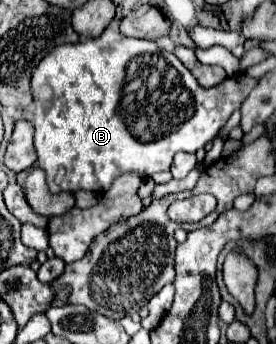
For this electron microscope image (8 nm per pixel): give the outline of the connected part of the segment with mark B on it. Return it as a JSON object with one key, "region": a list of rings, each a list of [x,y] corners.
{"region":[[[113,23],[97,39],[55,47],[55,51],[47,53],[43,63],[35,69],[31,89],[36,105],[33,126],[38,166],[47,173],[52,193],[75,193],[79,189],[101,193],[111,187],[115,177],[127,171],[137,171],[141,177],[151,177],[157,171],[169,171],[175,153],[195,153],[215,139],[231,113],[241,107],[255,83],[257,79],[241,73],[241,77],[227,77],[217,87],[203,89],[173,53],[161,51],[155,41],[125,37],[119,33],[117,23]]]}

